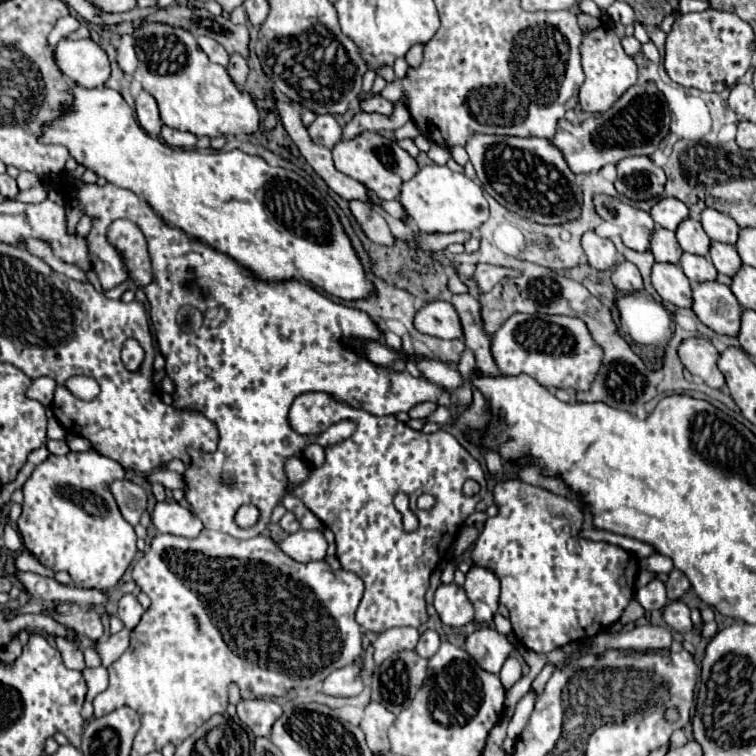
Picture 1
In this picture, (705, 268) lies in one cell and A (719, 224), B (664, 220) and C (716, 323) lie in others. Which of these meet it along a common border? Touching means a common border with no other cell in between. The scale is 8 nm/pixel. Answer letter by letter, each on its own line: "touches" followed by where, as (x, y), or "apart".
A: apart
B: apart
C: touches (704, 282)

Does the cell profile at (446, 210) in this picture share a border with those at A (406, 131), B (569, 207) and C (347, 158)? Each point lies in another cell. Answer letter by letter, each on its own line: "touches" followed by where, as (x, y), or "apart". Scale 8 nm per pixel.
A: apart
B: touches (481, 186)
C: touches (408, 179)

